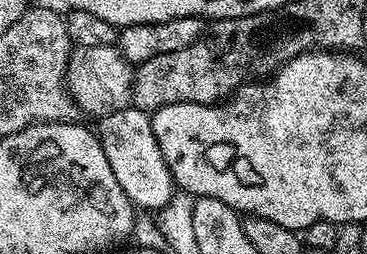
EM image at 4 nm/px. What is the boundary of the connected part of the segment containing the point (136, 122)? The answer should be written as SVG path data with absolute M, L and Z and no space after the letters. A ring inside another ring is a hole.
M130 106L119 112L109 113L98 121L97 133L113 176L132 205L147 212L157 212L166 207L175 195L175 185L161 154L160 145L153 135L148 111Z

